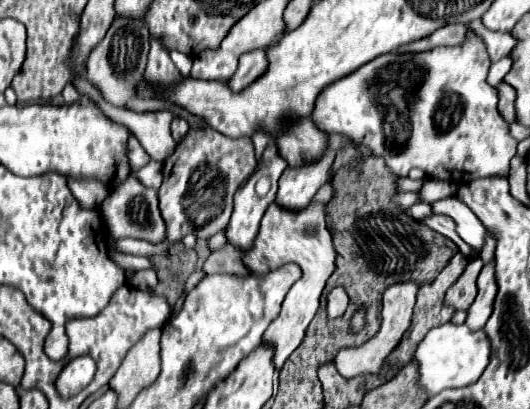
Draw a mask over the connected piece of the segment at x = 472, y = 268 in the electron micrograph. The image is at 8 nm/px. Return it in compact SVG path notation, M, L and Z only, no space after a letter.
M475 258L475 260L467 262L463 274L447 290L447 296L445 296L447 306L453 306L455 310L467 310L473 304L473 300L477 296L477 276L479 276L481 268L483 268L481 258Z

